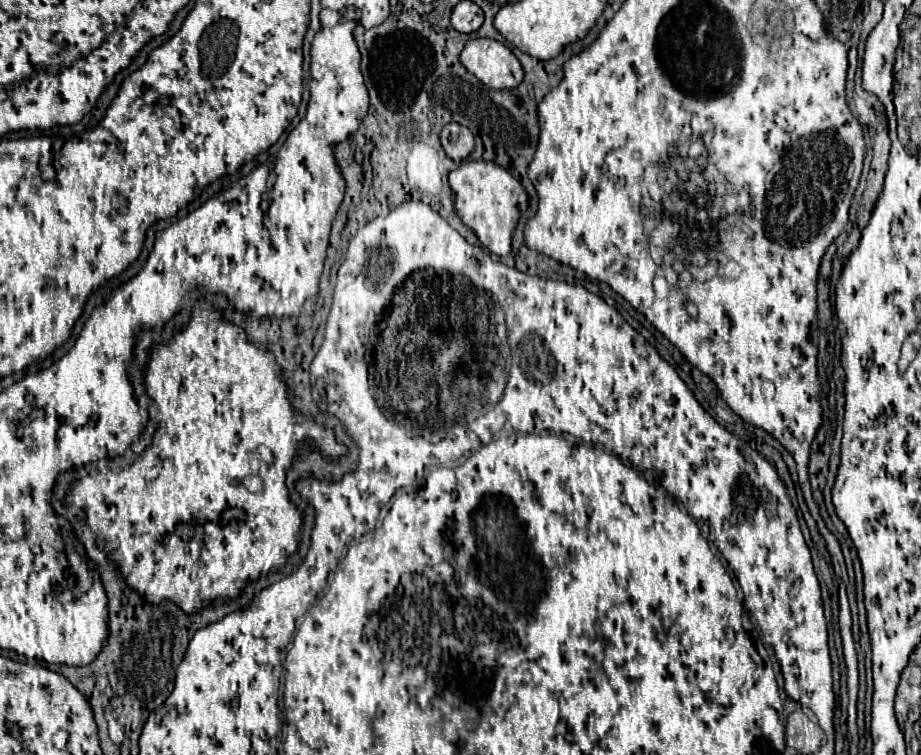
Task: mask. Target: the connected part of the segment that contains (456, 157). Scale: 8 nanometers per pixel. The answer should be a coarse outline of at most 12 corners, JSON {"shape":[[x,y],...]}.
{"shape":[[451,122],[441,130],[445,154],[461,164],[473,150],[467,126]]}

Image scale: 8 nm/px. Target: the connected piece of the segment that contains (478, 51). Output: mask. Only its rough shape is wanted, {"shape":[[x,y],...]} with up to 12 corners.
{"shape":[[473,38],[459,58],[491,90],[523,80],[519,60],[497,40]]}

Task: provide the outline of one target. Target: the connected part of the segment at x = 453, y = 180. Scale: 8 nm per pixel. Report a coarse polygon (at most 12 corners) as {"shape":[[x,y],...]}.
{"shape":[[507,170],[449,172],[455,212],[491,254],[509,254],[527,206]]}

